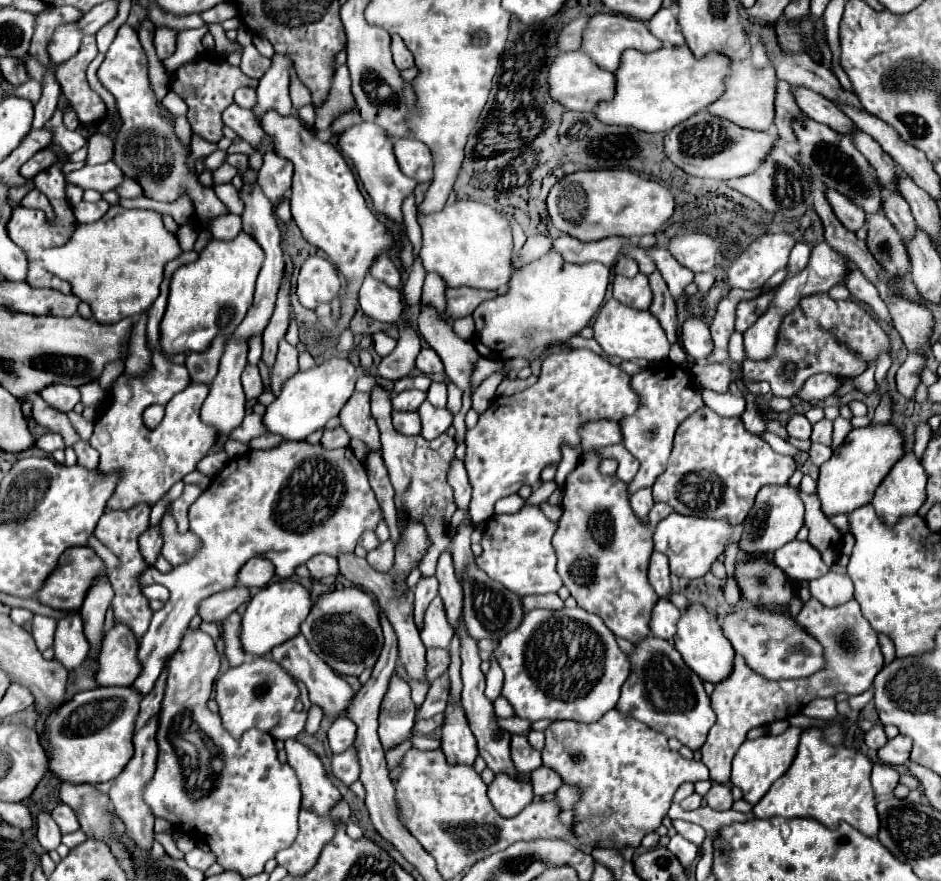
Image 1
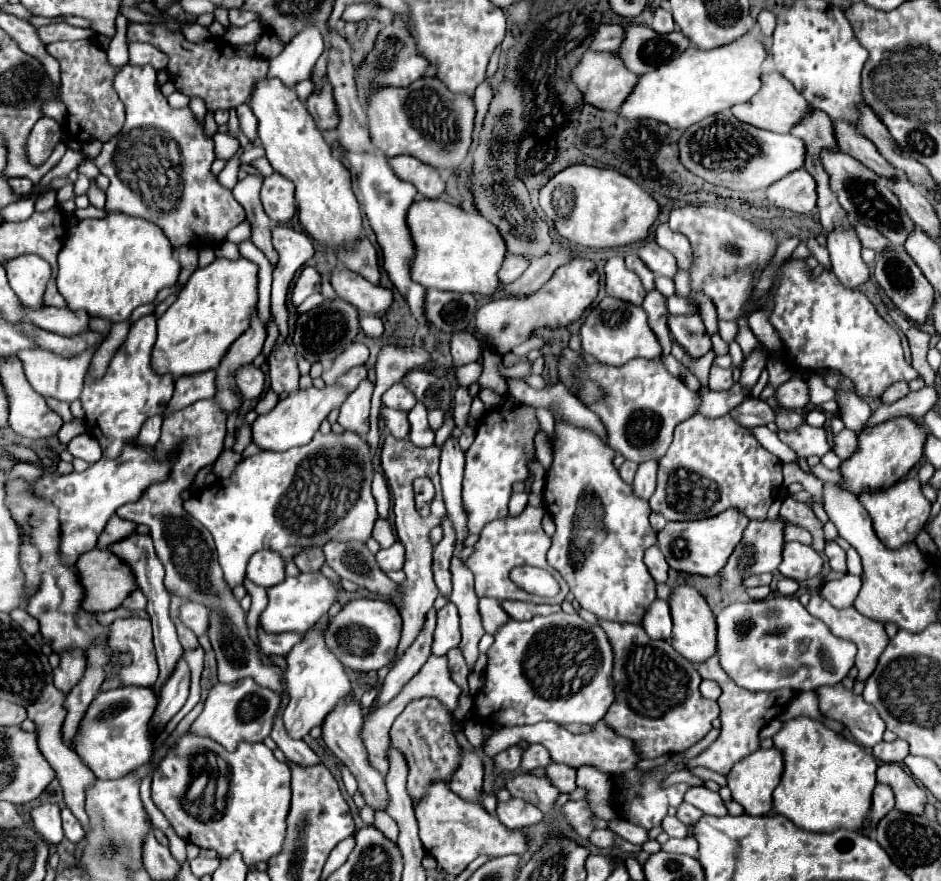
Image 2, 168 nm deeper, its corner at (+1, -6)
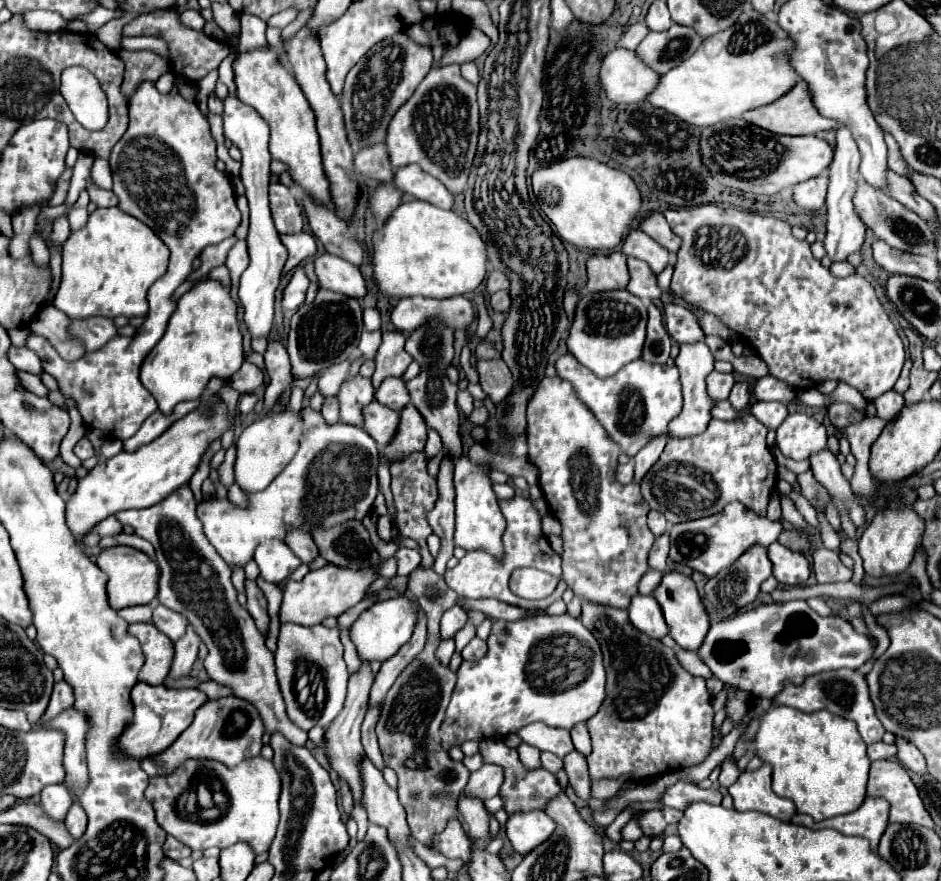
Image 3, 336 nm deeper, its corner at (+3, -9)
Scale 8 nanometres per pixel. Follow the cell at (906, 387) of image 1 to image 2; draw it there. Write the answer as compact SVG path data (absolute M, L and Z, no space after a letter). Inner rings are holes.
M900 380L900 382L894 382L890 388L886 388L886 392L882 394L882 402L884 404L892 404L892 402L896 402L896 400L900 400L902 396L906 396L910 392L910 388L908 388L908 382L904 382L904 380Z

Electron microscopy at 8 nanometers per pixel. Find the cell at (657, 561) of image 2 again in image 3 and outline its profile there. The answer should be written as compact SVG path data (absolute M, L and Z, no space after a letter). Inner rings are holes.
M668 531L660 537L656 537L654 545L652 545L652 551L650 551L650 557L648 557L648 563L652 569L658 569L658 571L666 571L666 559L668 559L668 547L670 547L670 535Z

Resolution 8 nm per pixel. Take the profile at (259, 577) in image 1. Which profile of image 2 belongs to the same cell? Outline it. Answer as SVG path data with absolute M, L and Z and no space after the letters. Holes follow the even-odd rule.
M270 550L256 552L248 562L246 578L252 580L256 586L270 588L274 584L280 584L286 578L284 564L286 562L276 552L270 552Z

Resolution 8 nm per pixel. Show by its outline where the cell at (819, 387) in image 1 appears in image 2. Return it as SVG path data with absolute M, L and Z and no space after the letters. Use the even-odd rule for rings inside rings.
M790 378L788 382L784 382L778 390L776 390L776 398L780 400L780 404L788 410L798 410L798 408L806 408L810 404L810 390L808 390L808 382L802 378Z

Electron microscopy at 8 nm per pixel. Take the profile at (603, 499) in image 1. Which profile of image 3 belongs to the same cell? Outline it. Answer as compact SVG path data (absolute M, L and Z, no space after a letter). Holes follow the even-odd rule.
M544 377L528 405L528 457L538 467L540 489L550 505L552 515L562 523L564 555L562 579L578 597L592 603L628 609L630 599L638 593L638 581L648 571L648 551L654 543L652 531L646 527L648 503L640 493L640 485L620 485L614 479L620 447L608 437L598 419L586 411L576 399L572 385L560 377Z

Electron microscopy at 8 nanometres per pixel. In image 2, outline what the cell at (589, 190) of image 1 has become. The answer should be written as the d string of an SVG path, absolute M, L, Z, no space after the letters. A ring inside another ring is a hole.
M568 166L566 170L558 172L542 190L540 190L540 208L544 214L556 224L556 230L562 238L576 242L586 248L618 248L634 242L642 242L648 236L650 226L656 222L660 214L658 202L644 192L632 178L608 170L608 168L594 168L594 166Z

